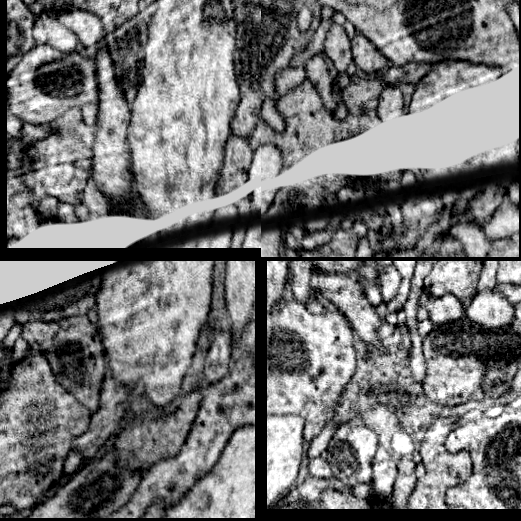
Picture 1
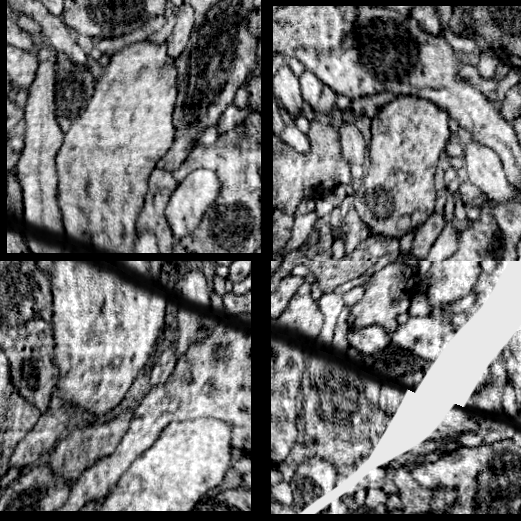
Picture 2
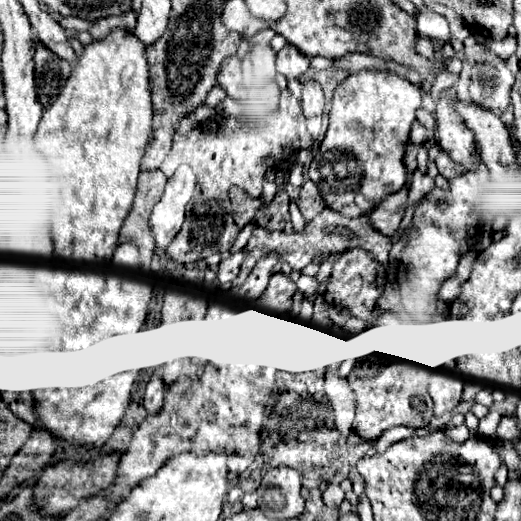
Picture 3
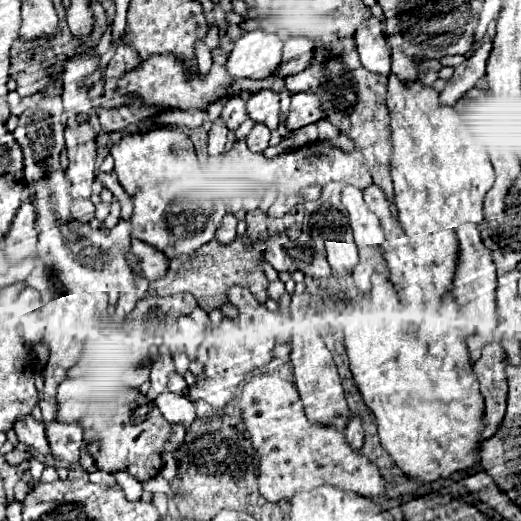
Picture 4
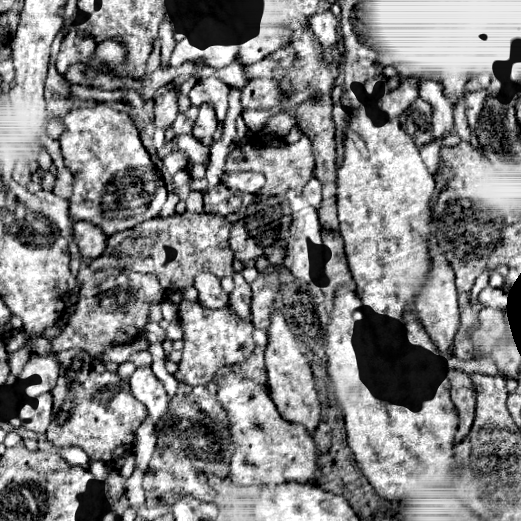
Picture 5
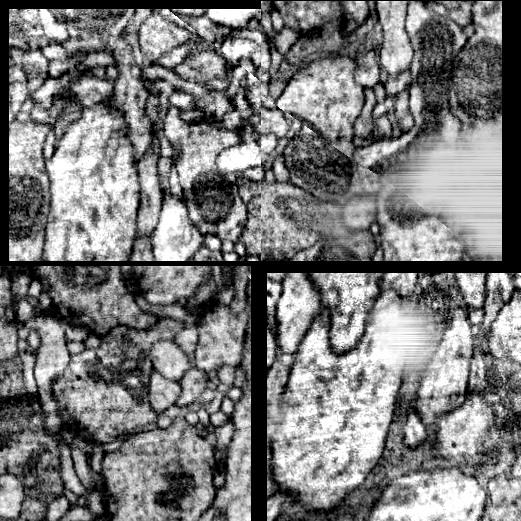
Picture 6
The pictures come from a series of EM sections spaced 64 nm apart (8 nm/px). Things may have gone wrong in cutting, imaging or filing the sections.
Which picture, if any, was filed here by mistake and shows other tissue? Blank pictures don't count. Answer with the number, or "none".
none

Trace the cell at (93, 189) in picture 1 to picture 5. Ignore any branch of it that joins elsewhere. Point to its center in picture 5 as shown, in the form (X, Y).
(491, 329)

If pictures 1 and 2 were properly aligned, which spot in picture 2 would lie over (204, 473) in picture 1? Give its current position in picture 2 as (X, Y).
(140, 456)

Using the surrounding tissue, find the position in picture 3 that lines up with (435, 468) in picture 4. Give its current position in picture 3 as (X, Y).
(73, 445)

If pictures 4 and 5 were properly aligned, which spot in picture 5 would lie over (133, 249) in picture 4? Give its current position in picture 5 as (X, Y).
(68, 223)

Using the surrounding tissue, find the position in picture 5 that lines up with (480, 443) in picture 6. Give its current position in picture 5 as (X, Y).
(258, 459)

